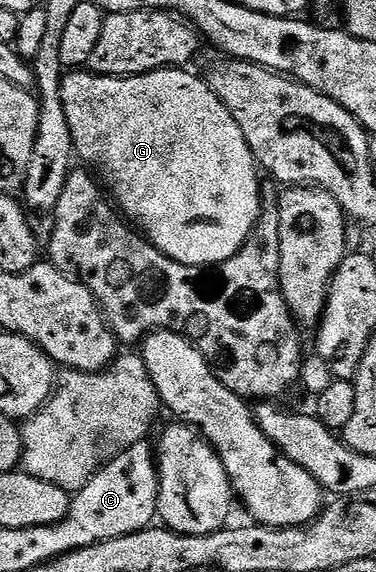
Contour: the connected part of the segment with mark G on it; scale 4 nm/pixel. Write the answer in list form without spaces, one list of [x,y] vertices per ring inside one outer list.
[[[180,66],[178,68],[158,68],[140,76],[99,76],[90,70],[71,70],[64,75],[60,92],[65,116],[69,122],[69,130],[72,132],[74,155],[78,159],[80,156],[88,164],[84,165],[98,173],[101,180],[101,175],[103,175],[102,183],[106,185],[109,192],[109,187],[111,187],[110,195],[113,200],[113,195],[115,195],[114,203],[118,211],[132,225],[141,229],[142,235],[150,240],[152,246],[164,252],[169,258],[189,266],[205,268],[224,264],[226,260],[233,258],[233,254],[241,250],[249,234],[256,231],[258,224],[255,223],[259,220],[259,176],[261,177],[261,172],[255,163],[255,155],[251,153],[249,142],[245,142],[245,134],[241,134],[241,126],[237,126],[233,114],[219,101],[217,94],[213,94],[213,90],[202,75],[194,76],[193,73],[187,71],[191,70]]]

